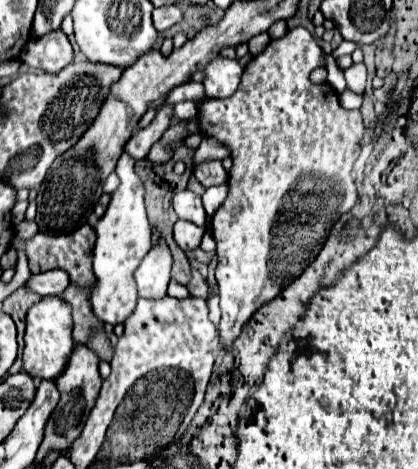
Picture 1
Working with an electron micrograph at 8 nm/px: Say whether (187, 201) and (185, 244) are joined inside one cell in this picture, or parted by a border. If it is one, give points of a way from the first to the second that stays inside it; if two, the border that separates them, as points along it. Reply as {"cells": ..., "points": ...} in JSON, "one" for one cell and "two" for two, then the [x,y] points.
{"cells":"two","points":[[178,219],[187,220],[187,222],[196,224],[200,227],[207,227]]}

